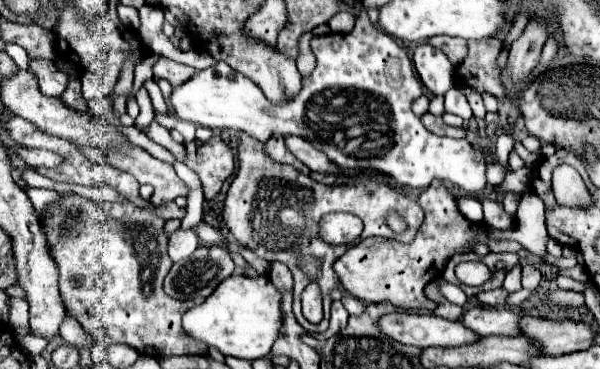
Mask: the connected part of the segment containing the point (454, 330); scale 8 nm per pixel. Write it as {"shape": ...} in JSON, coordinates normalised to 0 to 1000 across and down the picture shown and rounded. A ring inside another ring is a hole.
{"shape":[[[670,843],[647,848],[633,870],[643,913],[693,940],[767,940],[797,930],[800,908],[773,886],[767,870],[747,870],[727,854],[680,854]]]}

